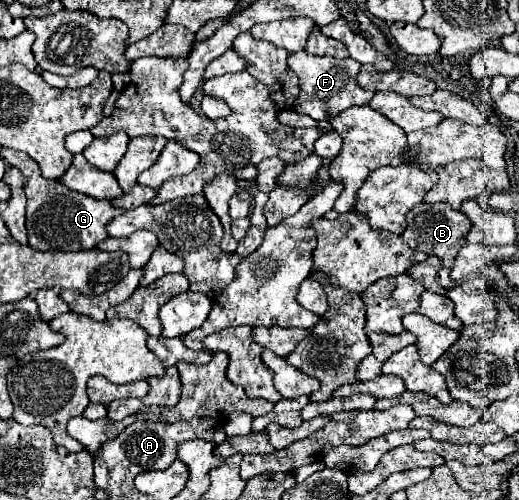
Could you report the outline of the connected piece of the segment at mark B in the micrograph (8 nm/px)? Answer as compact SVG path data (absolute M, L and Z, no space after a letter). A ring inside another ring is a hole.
M421 202L421 204L413 206L407 212L407 228L403 232L403 240L405 240L405 244L409 248L415 248L419 252L437 256L441 260L441 270L437 272L437 282L443 288L453 288L455 282L449 278L449 270L451 270L451 266L455 262L455 256L457 256L459 248L467 242L465 238L467 238L469 228L471 228L471 222L467 220L467 216L463 216L463 212L453 210L447 204L427 204L427 202Z

